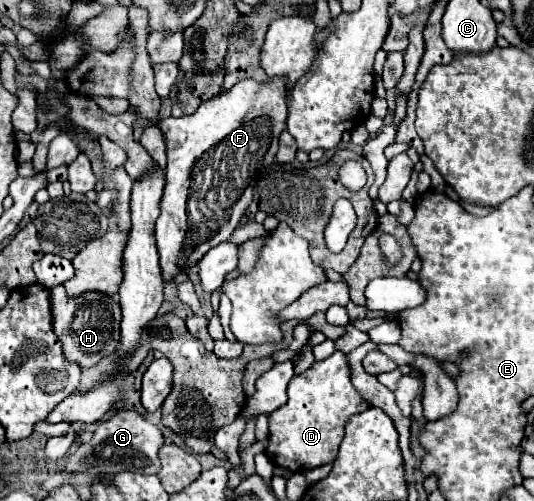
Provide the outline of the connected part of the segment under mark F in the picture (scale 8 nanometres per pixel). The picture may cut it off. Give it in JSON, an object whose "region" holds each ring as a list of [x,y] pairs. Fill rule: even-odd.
{"region":[[[242,79],[226,93],[208,99],[198,107],[194,115],[184,115],[180,119],[168,117],[154,121],[160,127],[166,139],[166,187],[160,201],[160,217],[156,221],[156,245],[160,255],[160,269],[164,281],[174,281],[178,273],[186,273],[194,263],[198,263],[206,251],[214,245],[226,241],[232,231],[238,227],[248,205],[252,203],[254,177],[258,165],[262,165],[266,151],[278,149],[278,137],[286,129],[286,79],[270,79],[258,83],[256,79]],[[198,203],[198,209],[192,211],[190,205]]]}

